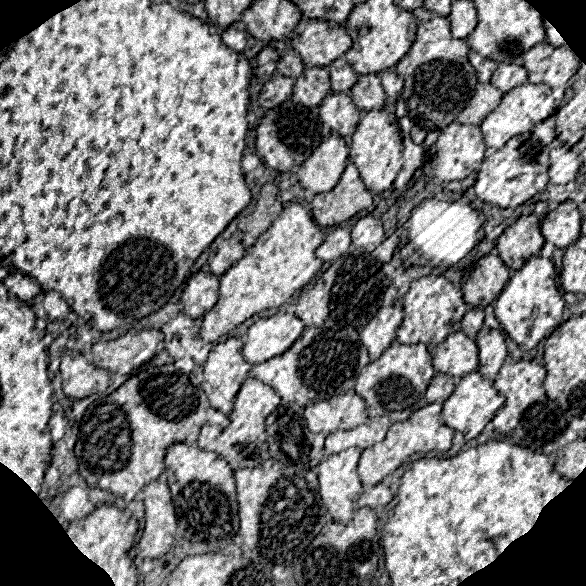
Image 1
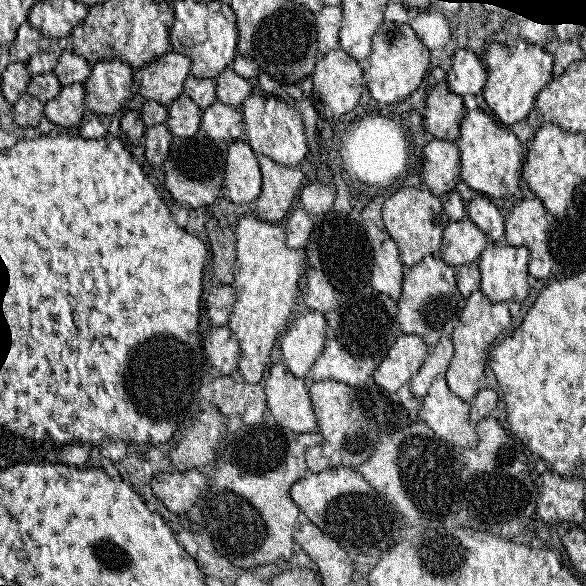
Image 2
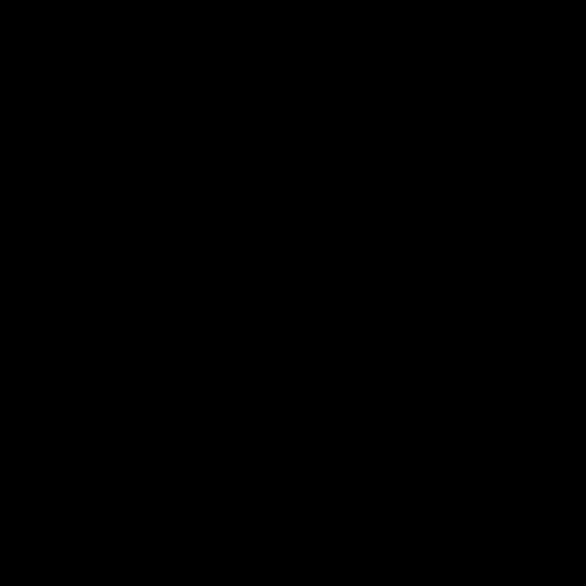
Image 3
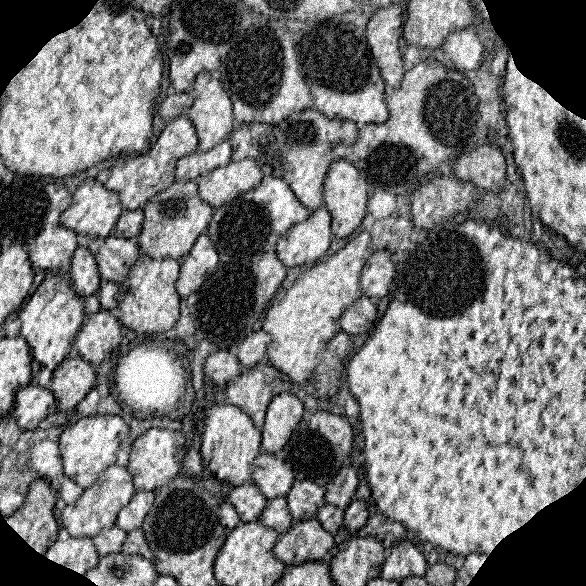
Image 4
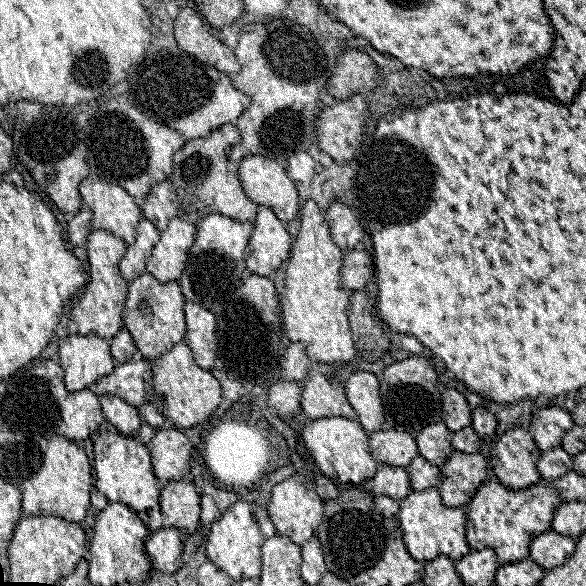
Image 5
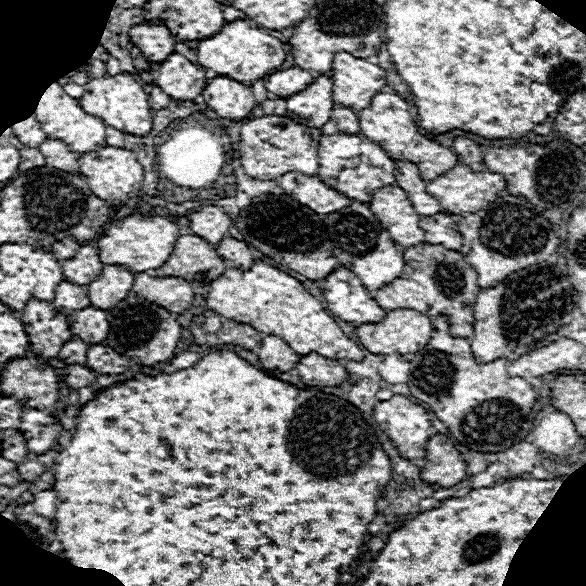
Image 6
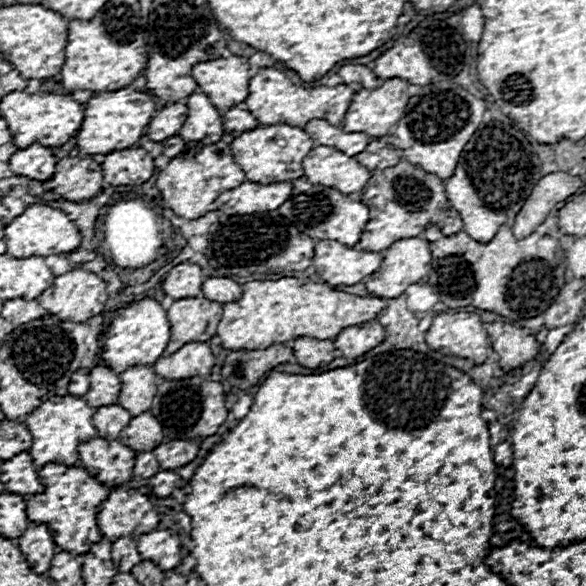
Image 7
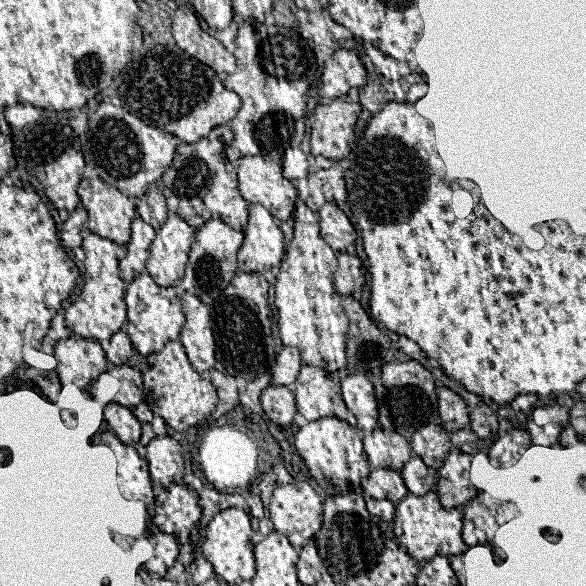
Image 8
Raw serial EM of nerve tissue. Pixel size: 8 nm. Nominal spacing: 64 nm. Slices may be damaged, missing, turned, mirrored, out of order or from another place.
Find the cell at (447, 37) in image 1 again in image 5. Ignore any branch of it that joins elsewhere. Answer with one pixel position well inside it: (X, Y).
(367, 550)

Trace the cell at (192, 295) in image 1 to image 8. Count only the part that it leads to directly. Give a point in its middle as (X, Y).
(336, 231)

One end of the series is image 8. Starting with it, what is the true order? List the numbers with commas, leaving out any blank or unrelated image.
8, 7, 6, 5, 4, 2, 1

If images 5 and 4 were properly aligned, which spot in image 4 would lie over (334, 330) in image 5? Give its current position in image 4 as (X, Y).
(300, 348)

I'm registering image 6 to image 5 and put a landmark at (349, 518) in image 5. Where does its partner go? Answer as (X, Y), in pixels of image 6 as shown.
(76, 213)

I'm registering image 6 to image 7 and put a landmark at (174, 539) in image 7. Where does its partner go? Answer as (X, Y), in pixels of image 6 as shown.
(56, 429)

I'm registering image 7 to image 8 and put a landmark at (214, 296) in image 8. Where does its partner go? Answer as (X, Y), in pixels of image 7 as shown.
(290, 214)

